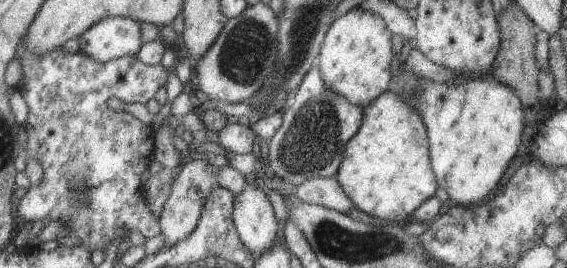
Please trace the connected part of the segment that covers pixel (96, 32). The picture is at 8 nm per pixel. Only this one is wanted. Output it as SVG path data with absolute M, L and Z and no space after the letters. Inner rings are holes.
M107 17L78 36L78 51L98 62L135 56L141 48L140 24L127 17Z

